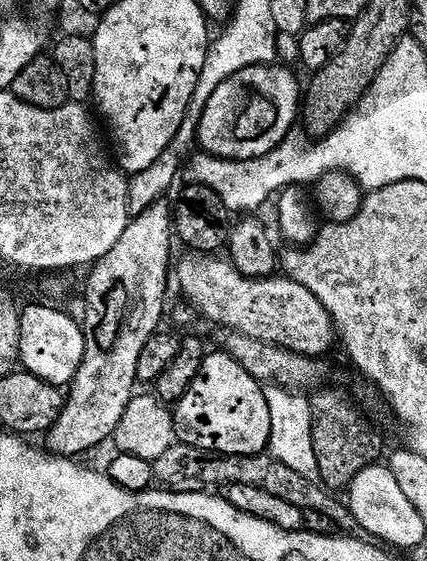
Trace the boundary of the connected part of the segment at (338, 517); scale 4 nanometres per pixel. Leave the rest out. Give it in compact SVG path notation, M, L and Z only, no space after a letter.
M175 443L155 462L155 477L158 482L166 481L166 486L173 487L183 480L201 480L205 487L221 485L228 487L247 483L251 487L259 487L259 491L267 491L271 495L279 495L286 503L304 509L305 512L315 512L326 515L327 518L335 521L338 530L348 537L353 537L359 542L368 545L378 544L378 539L369 533L367 529L359 524L348 504L333 497L328 488L320 482L309 480L291 471L291 467L279 463L268 452L256 453L253 457L240 457L239 455L225 455L224 453L208 453L205 449L196 449L190 445Z

